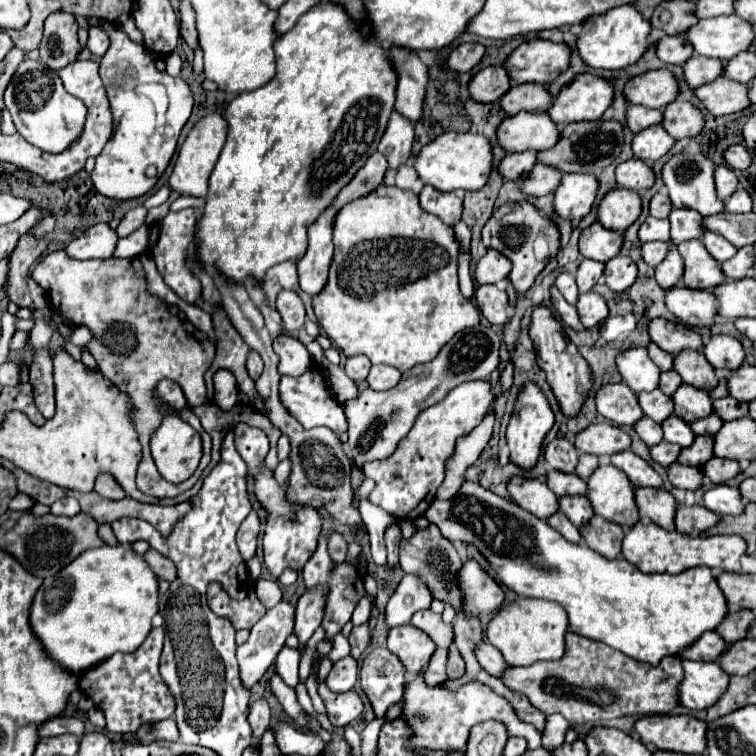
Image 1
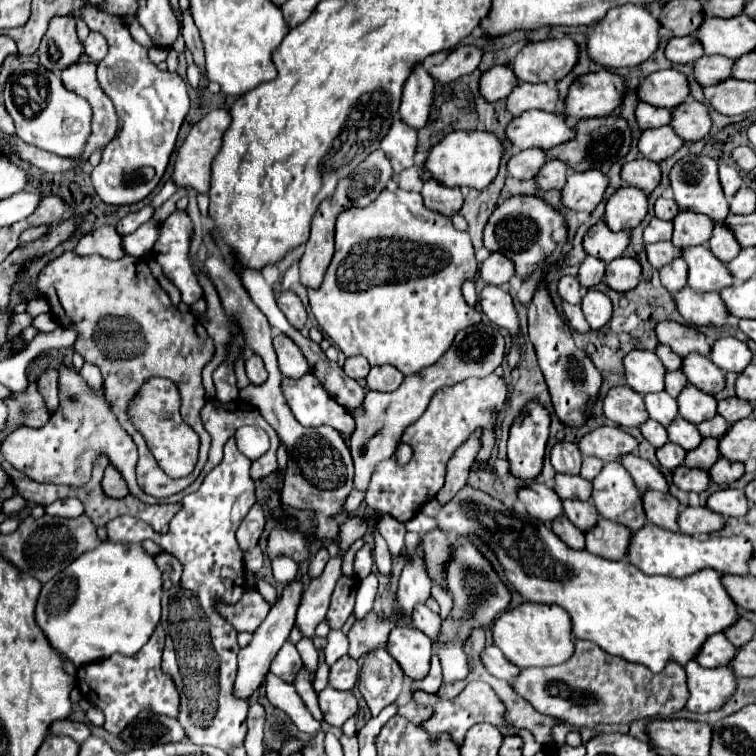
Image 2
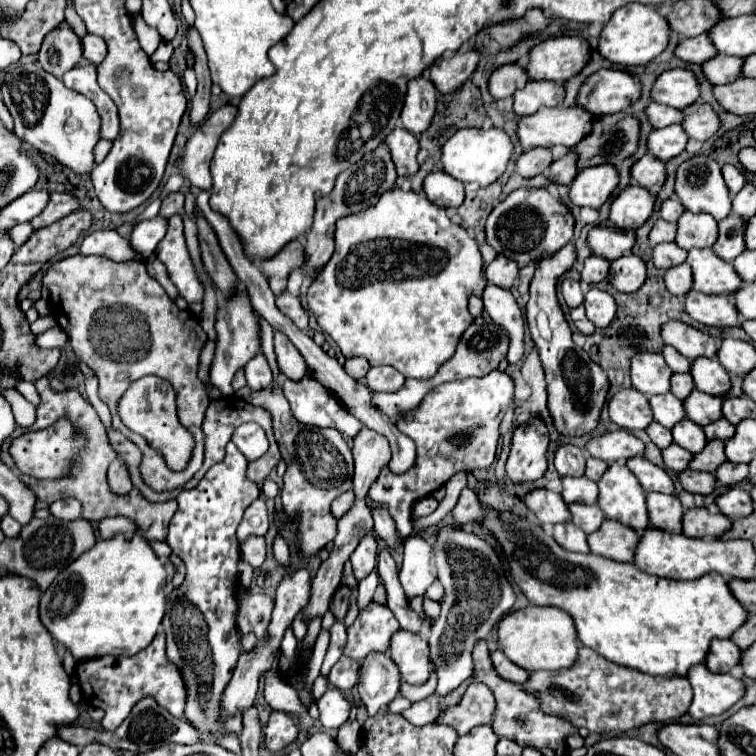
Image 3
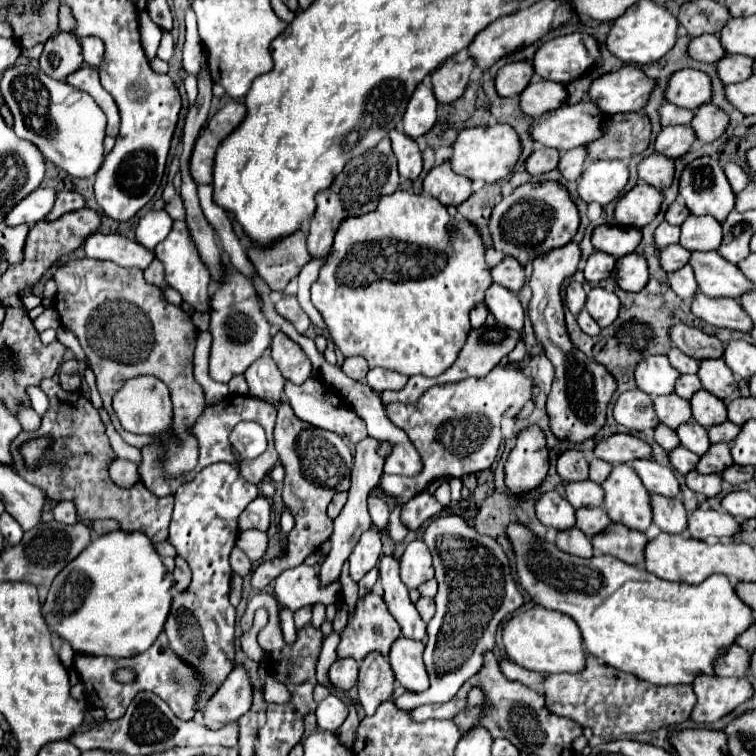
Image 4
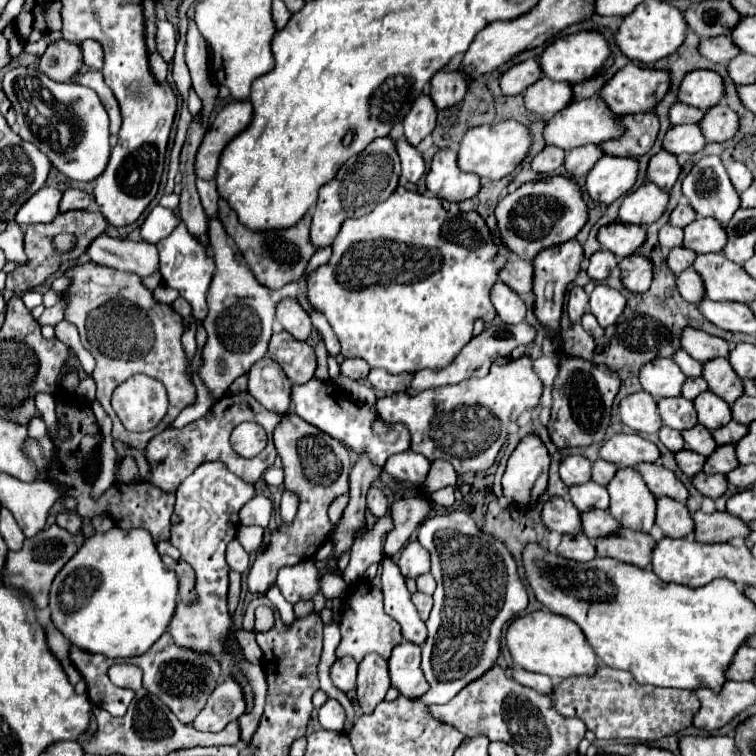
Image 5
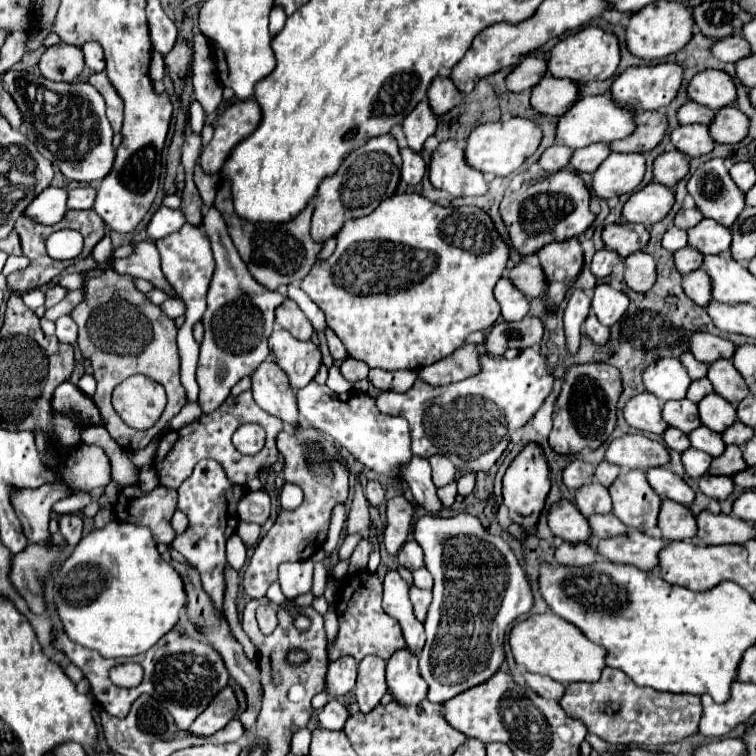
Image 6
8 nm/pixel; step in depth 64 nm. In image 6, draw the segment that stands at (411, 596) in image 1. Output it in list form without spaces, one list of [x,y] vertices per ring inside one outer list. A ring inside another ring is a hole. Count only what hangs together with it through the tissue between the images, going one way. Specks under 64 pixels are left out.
[[[408,538],[402,548],[398,550],[398,562],[400,566],[406,566],[408,570],[414,570],[414,568],[422,568],[424,564],[424,554],[422,554],[422,548],[420,544],[416,544],[414,538]]]

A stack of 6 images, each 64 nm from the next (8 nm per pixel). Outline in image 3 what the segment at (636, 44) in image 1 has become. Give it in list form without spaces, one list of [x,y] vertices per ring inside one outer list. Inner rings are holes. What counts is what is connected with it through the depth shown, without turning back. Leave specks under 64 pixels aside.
[[[636,2],[614,12],[614,16],[610,18],[610,22],[604,26],[600,34],[598,50],[610,62],[616,62],[622,66],[640,66],[640,64],[648,64],[660,52],[664,52],[668,46],[668,40],[670,40],[668,20],[660,16],[654,6]]]

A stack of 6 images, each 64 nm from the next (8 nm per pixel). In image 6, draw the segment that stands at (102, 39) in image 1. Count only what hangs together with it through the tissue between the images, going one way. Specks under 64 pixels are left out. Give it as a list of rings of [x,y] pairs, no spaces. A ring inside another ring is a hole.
[[[86,42],[82,46],[82,52],[84,52],[84,58],[86,58],[86,66],[92,72],[100,72],[100,70],[106,68],[106,60],[104,60],[104,52],[102,52],[102,46],[100,44]]]

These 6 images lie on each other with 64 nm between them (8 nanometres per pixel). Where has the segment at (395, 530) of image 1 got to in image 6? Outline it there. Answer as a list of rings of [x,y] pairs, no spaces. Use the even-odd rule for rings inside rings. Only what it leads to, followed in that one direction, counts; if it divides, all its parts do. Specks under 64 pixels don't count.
[[[368,480],[366,488],[364,488],[364,494],[366,494],[366,498],[372,506],[378,506],[380,502],[384,502],[384,488],[376,480]]]

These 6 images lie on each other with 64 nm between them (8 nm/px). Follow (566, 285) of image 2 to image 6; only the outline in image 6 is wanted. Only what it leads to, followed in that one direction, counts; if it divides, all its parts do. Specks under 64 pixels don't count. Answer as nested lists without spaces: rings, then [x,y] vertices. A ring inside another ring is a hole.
[[[576,290],[564,310],[564,334],[566,334],[568,354],[576,354],[580,348],[582,324],[588,312],[590,312],[590,298],[582,290]]]

